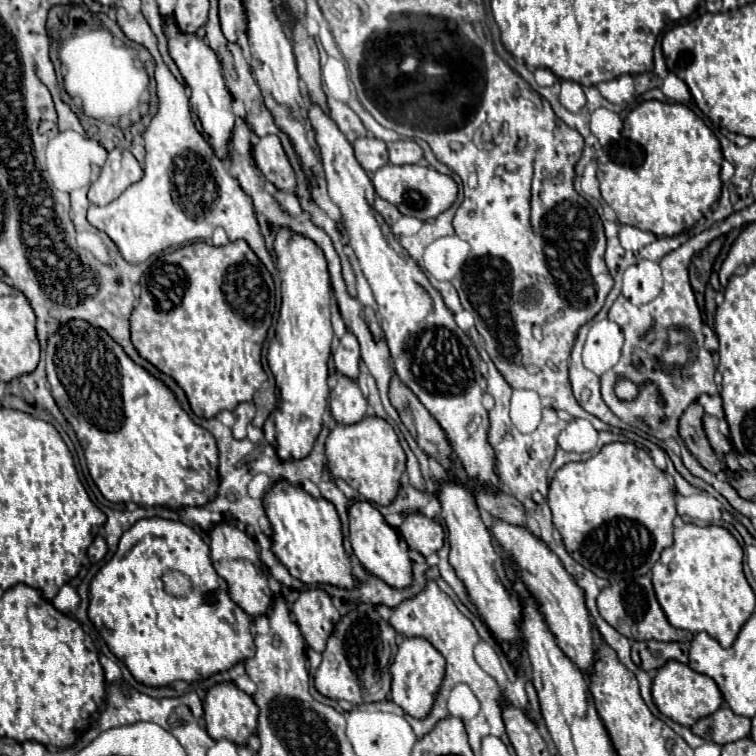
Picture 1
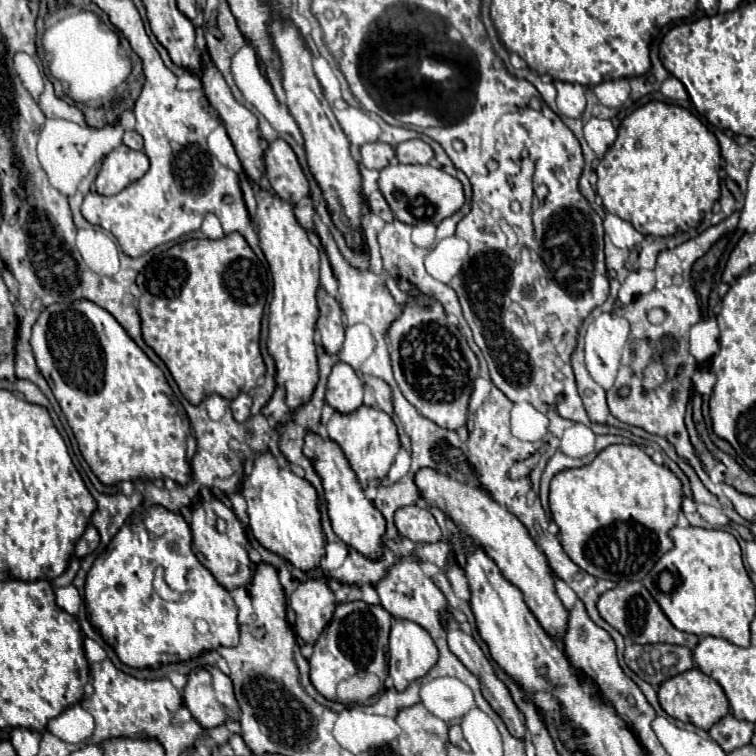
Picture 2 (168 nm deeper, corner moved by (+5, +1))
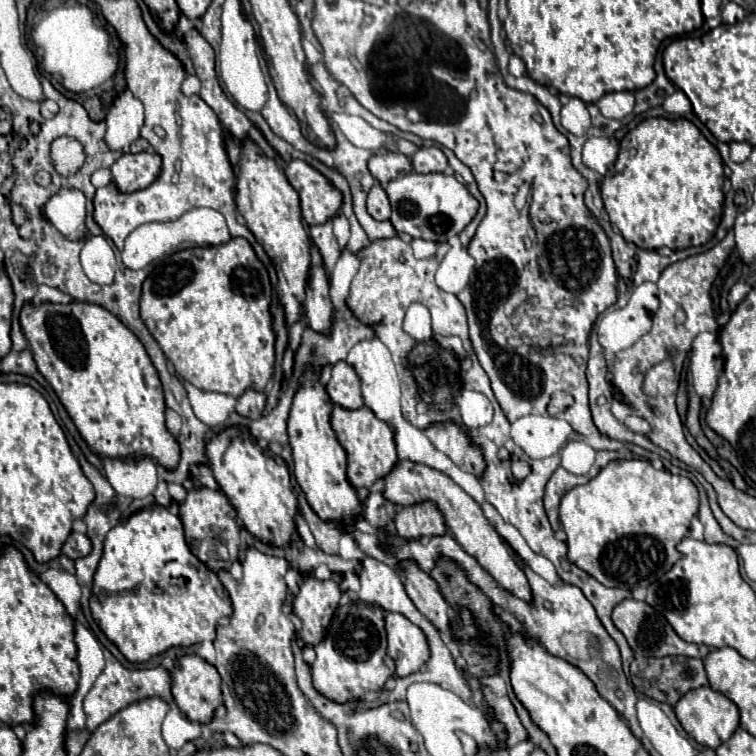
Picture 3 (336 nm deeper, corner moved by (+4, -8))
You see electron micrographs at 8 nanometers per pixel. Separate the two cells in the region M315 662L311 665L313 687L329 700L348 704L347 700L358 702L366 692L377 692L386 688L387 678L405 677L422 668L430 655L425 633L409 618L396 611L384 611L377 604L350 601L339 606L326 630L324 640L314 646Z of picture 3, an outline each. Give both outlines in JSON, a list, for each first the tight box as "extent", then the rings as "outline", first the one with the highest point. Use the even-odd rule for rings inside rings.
[{"extent":[311,601,396,704],"outline":[[[350,601],[345,606],[339,606],[326,630],[324,640],[314,646],[315,662],[311,665],[313,687],[329,700],[348,704],[347,700],[358,702],[366,692],[377,692],[386,688],[387,678],[395,678],[396,665],[393,658],[387,655],[387,634],[385,631],[384,608],[377,604]]]},{"extent":[386,611,430,677],"outline":[[[386,611],[387,655],[396,665],[395,677],[405,677],[422,668],[430,655],[425,633],[409,618],[396,611]]]}]

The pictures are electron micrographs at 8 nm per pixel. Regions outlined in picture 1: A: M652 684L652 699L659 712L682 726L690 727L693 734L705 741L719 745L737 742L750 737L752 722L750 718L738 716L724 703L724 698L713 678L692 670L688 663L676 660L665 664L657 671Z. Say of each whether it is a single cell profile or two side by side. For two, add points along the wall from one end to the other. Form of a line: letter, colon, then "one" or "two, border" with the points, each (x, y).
A: two, border (724, 704), (712, 713), (701, 717), (690, 727)

